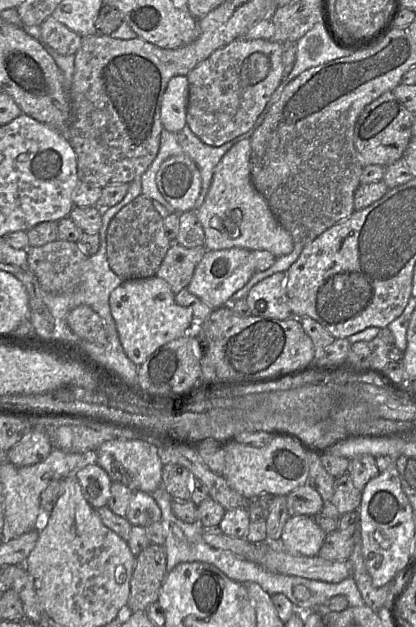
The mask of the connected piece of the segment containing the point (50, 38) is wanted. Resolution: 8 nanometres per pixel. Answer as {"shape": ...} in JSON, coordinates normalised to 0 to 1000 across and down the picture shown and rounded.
{"shape":[[[125,26],[113,27],[94,45],[106,72],[147,88],[180,86],[197,69],[197,57],[163,46]]]}

